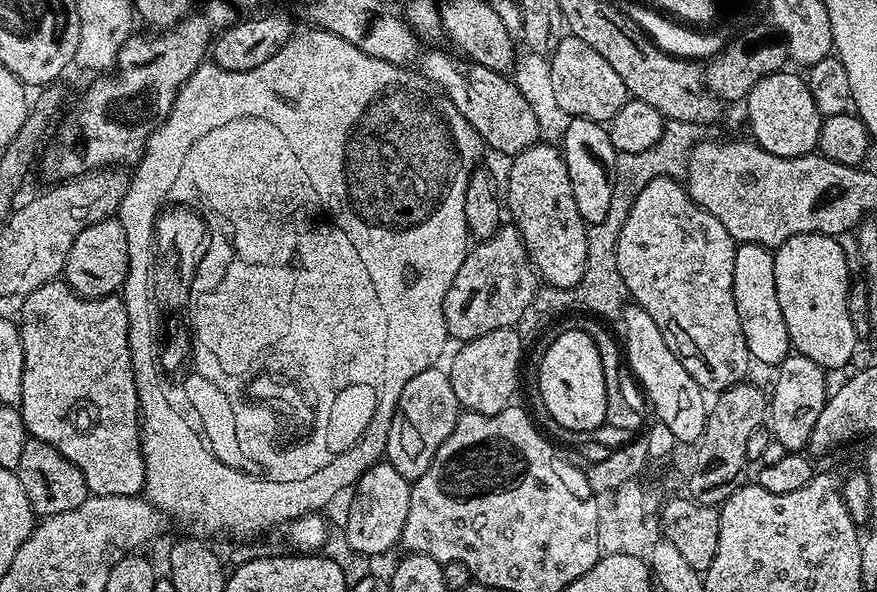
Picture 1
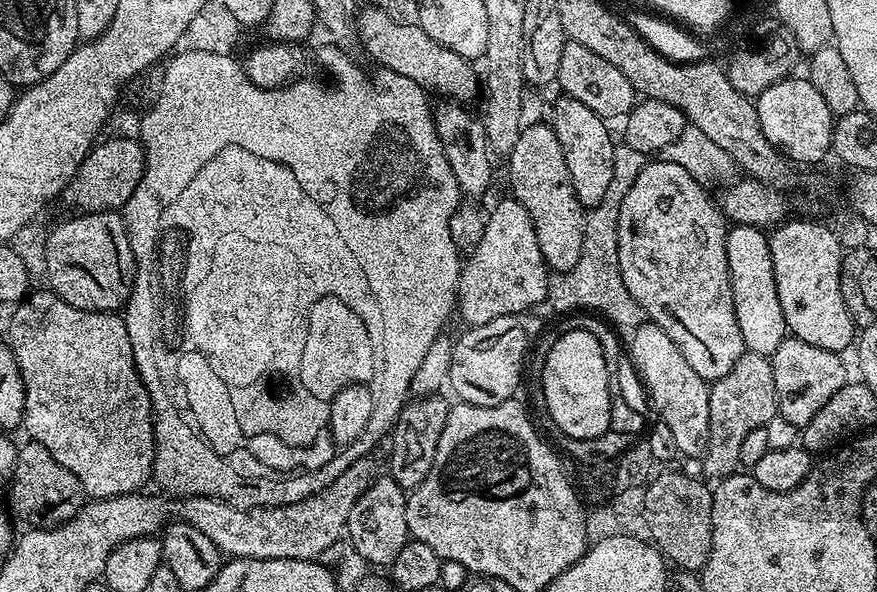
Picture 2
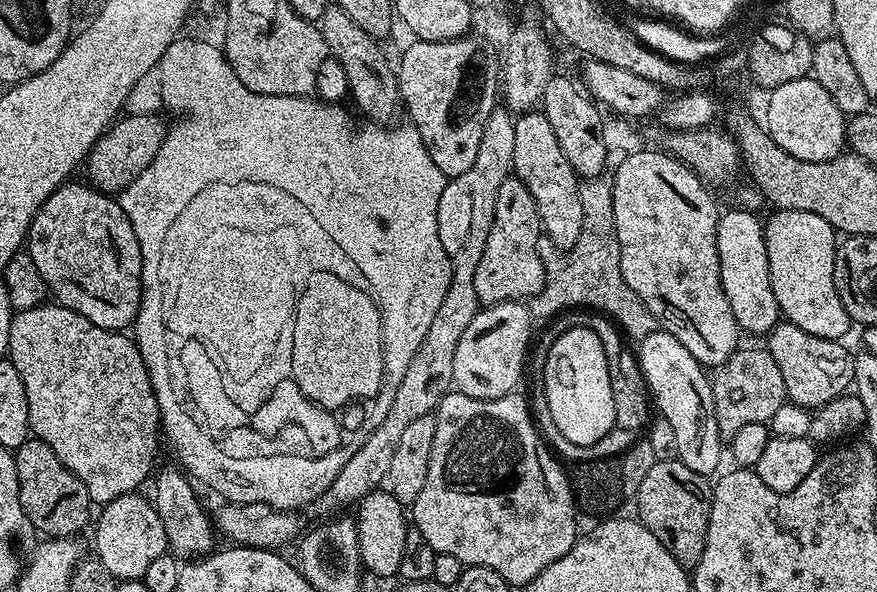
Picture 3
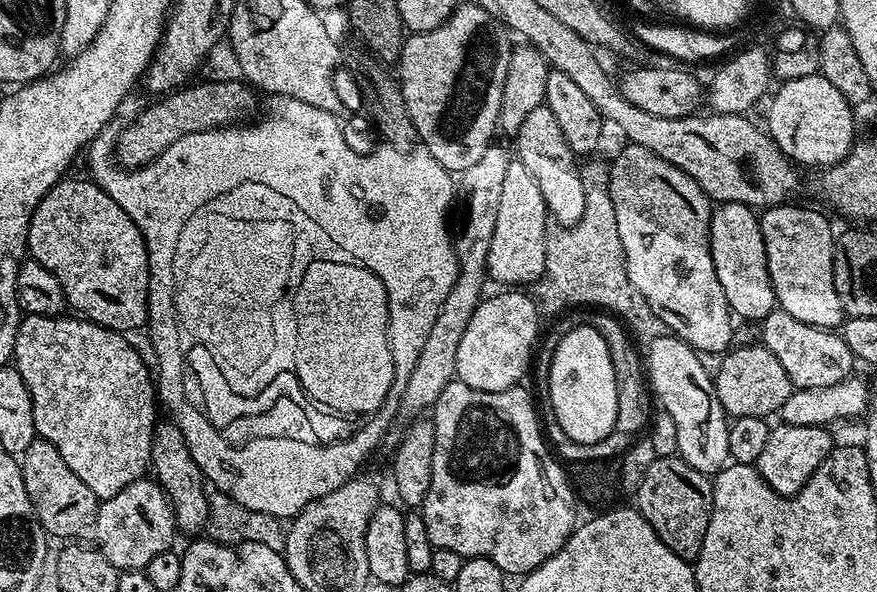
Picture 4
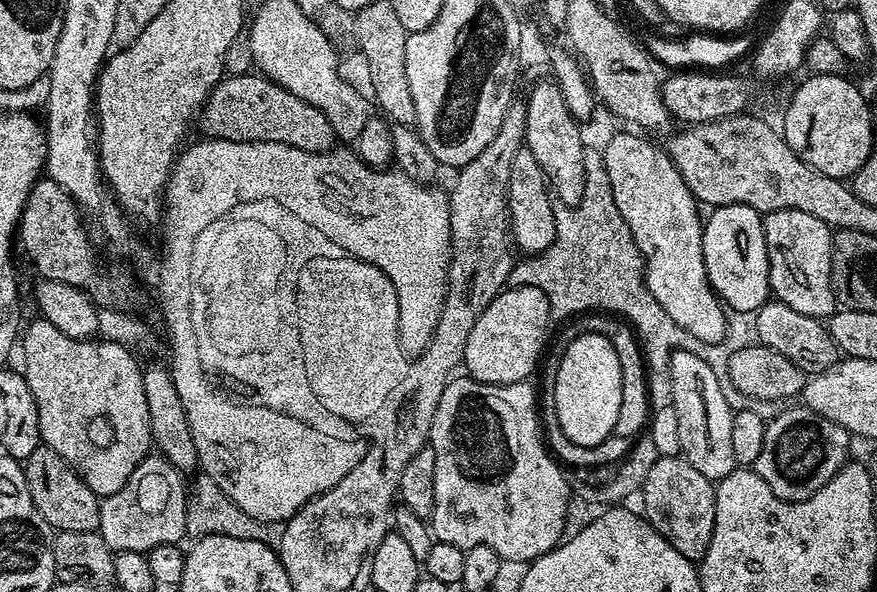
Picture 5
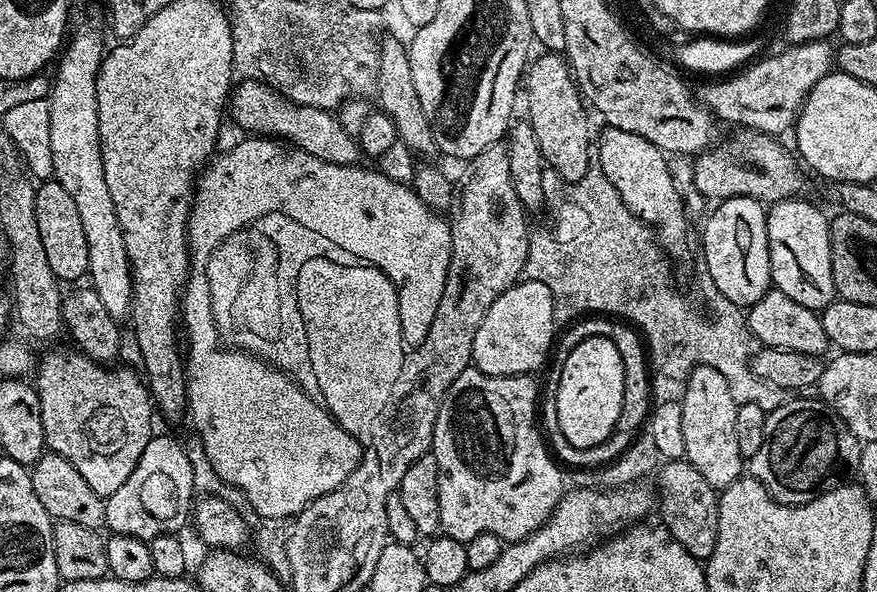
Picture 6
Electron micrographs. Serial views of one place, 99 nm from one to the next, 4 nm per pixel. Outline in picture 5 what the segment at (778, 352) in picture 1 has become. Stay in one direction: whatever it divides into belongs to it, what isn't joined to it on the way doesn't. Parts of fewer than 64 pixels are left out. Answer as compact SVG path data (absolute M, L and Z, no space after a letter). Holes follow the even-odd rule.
M745 204L713 207L711 212L712 217L703 221L702 238L708 282L712 285L712 291L733 313L755 314L770 299L768 247L761 213Z

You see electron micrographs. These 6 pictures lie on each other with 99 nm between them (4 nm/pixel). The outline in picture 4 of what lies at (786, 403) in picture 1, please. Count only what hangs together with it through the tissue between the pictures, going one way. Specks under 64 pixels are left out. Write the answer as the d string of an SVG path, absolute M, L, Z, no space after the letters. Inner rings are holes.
M779 310L771 312L762 321L761 328L764 329L761 330L759 339L764 348L770 350L770 354L774 354L778 362L782 362L782 370L786 370L793 389L834 386L853 375L854 357L839 331L798 322L798 318Z

